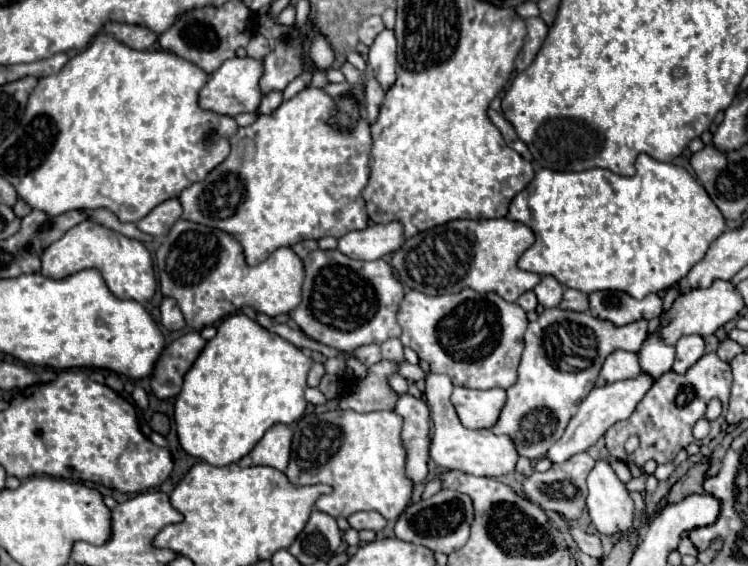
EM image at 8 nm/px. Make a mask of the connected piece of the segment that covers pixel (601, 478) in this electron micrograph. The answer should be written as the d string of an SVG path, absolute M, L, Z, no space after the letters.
M597 460L587 478L587 508L601 534L627 534L633 528L633 500L607 460Z

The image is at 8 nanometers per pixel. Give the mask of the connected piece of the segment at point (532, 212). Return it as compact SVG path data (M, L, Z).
M639 154L637 162L635 162L635 168L637 168L637 172L633 176L619 176L619 174L615 174L611 170L603 170L603 168L593 168L593 170L583 170L583 172L555 172L555 170L547 170L547 168L539 170L535 174L533 182L513 198L513 202L509 206L509 214L507 214L509 220L517 220L517 222L527 224L537 236L531 250L527 250L521 256L519 268L527 270L527 272L535 272L535 274L551 274L561 284L565 284L569 288L575 288L575 290L581 290L585 294L591 294L595 290L621 290L621 292L631 294L633 298L645 298L647 294L657 294L657 292L663 292L663 290L669 290L669 288L677 286L677 282L681 278L685 278L687 272L703 258L709 244L727 230L725 218L723 218L721 210L715 206L715 202L709 198L705 188L683 166L657 162L649 154Z

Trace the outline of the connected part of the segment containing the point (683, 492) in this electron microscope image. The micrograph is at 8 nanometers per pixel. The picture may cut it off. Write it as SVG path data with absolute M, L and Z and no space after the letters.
M705 458L701 464L693 466L693 468L669 490L667 504L681 502L683 498L687 498L687 496L691 496L691 494L701 494L701 492L703 492L703 474L705 474L707 468L709 468L709 460L707 460L707 458Z

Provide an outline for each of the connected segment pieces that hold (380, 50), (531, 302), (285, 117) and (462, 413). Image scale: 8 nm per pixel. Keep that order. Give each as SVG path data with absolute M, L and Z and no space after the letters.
M383 30L379 34L379 38L375 38L375 42L369 50L367 64L373 68L373 74L375 74L377 82L381 84L383 92L387 92L391 88L391 84L397 80L395 48L397 48L397 42L393 36L393 30Z
M529 290L529 292L525 292L525 294L521 294L521 296L519 296L517 304L519 304L523 310L527 310L527 312L529 312L529 310L535 310L539 302L537 302L537 296Z
M307 86L291 100L285 100L273 114L261 114L251 126L239 128L231 138L231 154L203 182L181 192L183 218L233 234L243 244L247 264L251 266L263 262L281 246L323 236L341 238L351 230L363 230L369 224L361 190L369 178L371 132L365 118L359 118L353 130L329 124L329 118L335 114L335 100L323 88Z
M455 388L451 402L465 428L481 430L495 426L505 406L505 398L507 398L505 390L501 388L493 388L493 390Z

